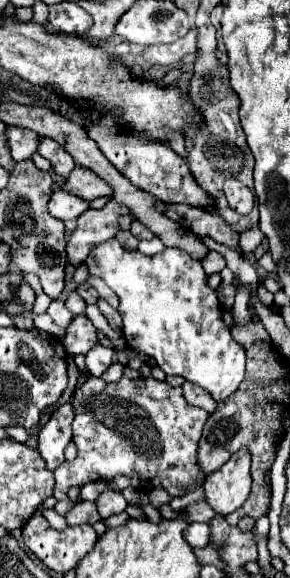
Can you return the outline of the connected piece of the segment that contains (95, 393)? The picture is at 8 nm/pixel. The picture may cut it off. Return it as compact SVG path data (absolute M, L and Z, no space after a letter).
M88 378L88 382L74 394L76 418L74 418L74 444L78 446L78 456L74 462L64 462L56 474L54 498L66 498L72 486L84 486L96 480L112 480L114 476L128 476L136 492L150 492L152 488L164 488L172 498L194 492L204 482L204 472L198 466L198 440L202 428L208 420L208 412L192 406L184 400L182 388L172 388L166 382L154 378L126 378L118 382L104 382L102 378Z

